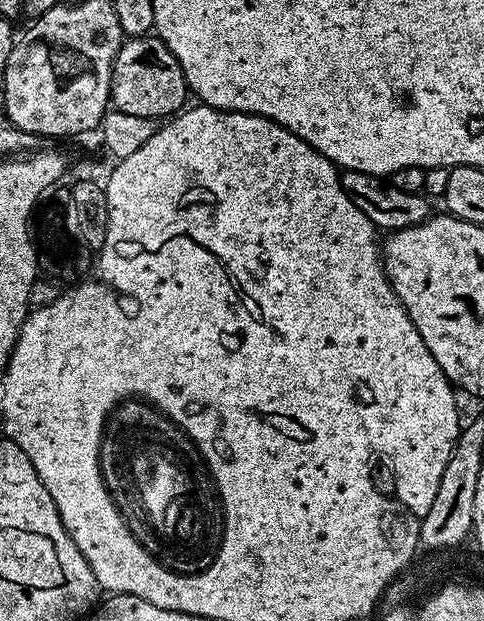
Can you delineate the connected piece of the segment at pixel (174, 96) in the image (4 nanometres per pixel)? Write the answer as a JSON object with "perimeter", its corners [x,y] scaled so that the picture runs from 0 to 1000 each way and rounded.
{"perimeter":[[[298,55],[256,63],[246,72],[229,105],[229,167],[236,179],[287,190],[353,190],[388,166],[386,155],[390,143],[382,119],[335,64]]]}

